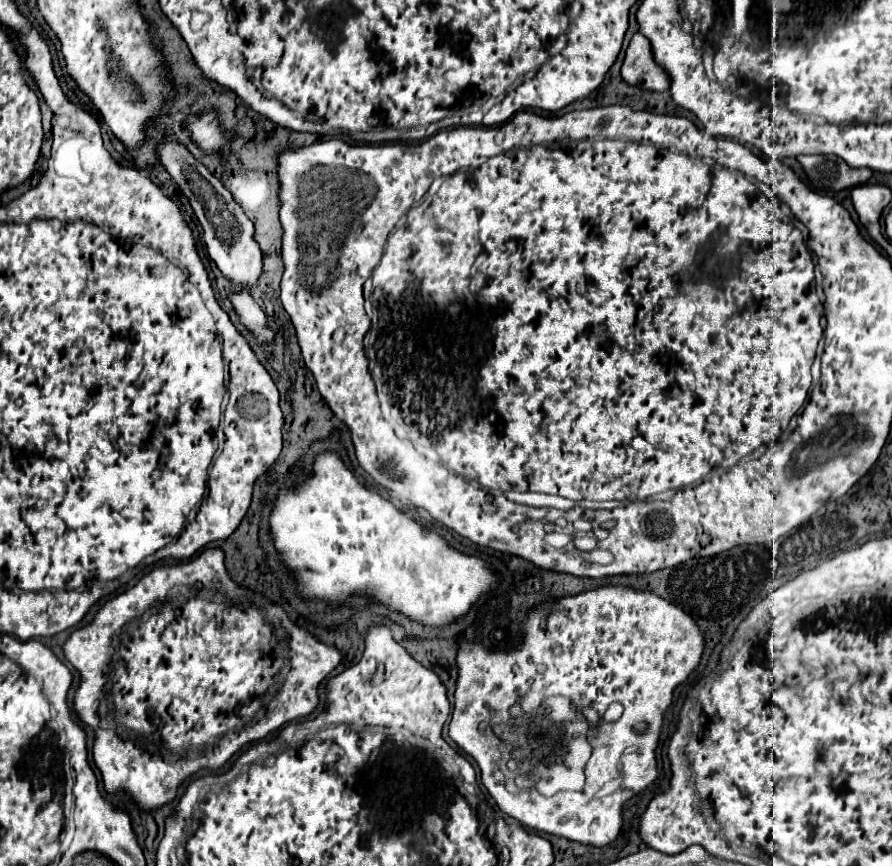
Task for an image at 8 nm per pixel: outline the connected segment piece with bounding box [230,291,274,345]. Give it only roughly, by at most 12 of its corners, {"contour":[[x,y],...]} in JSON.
{"contour":[[248,291],[230,295],[240,321],[262,345],[274,341],[264,311]]}

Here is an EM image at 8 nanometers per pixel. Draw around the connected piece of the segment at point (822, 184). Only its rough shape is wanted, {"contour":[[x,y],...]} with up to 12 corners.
{"contour":[[798,155],[816,191],[842,191],[872,177],[836,155]]}

